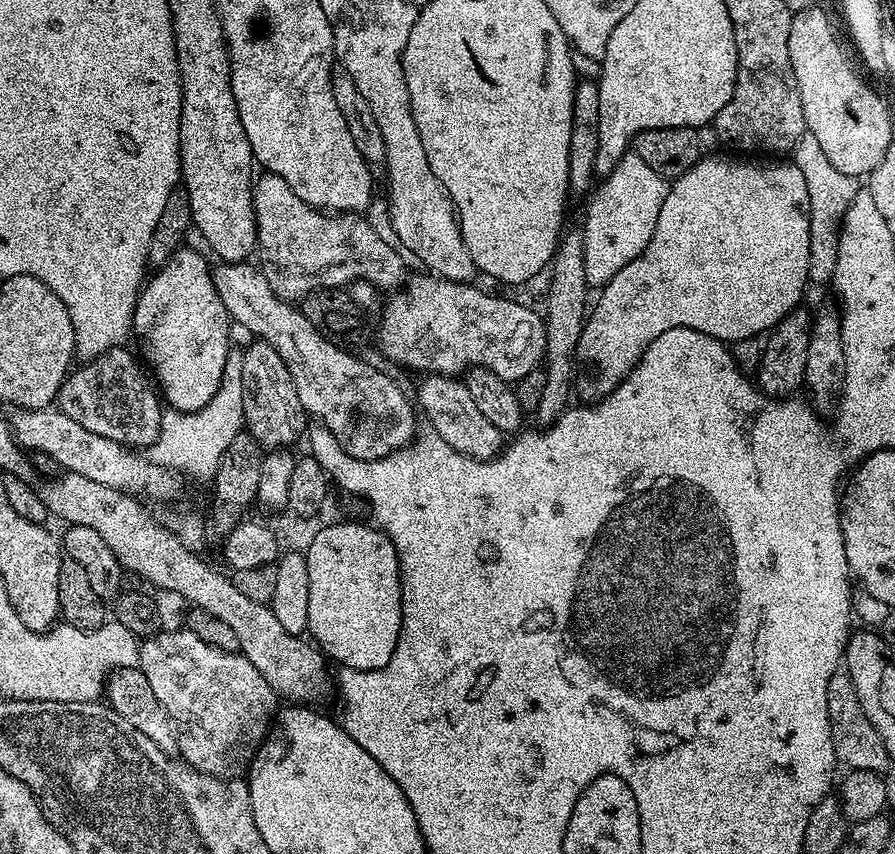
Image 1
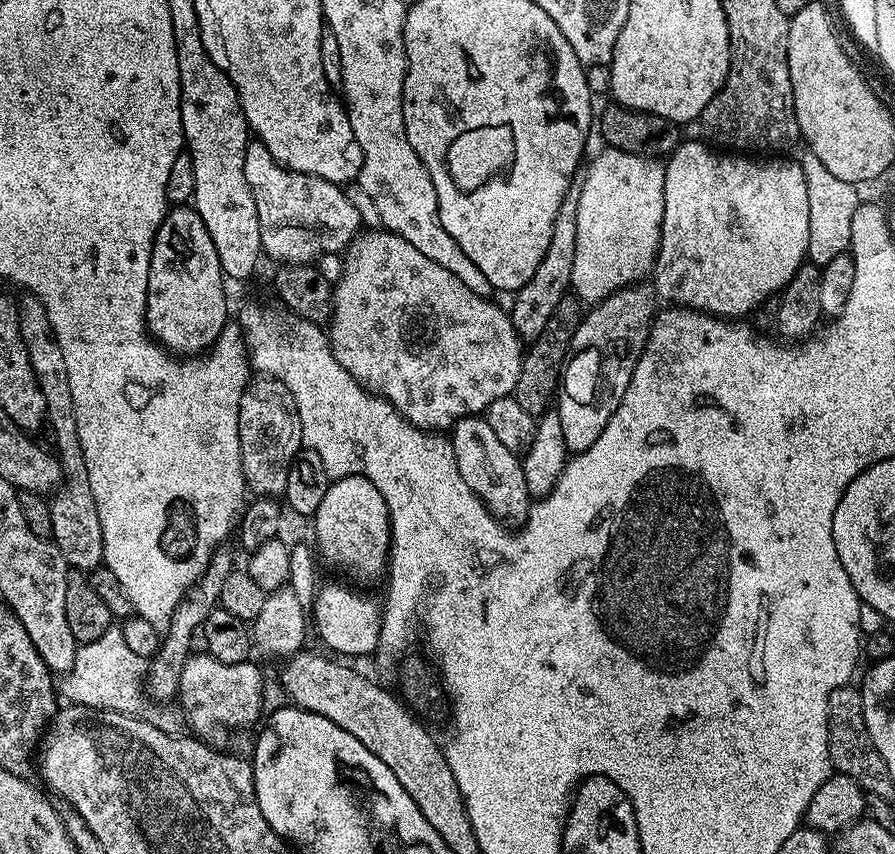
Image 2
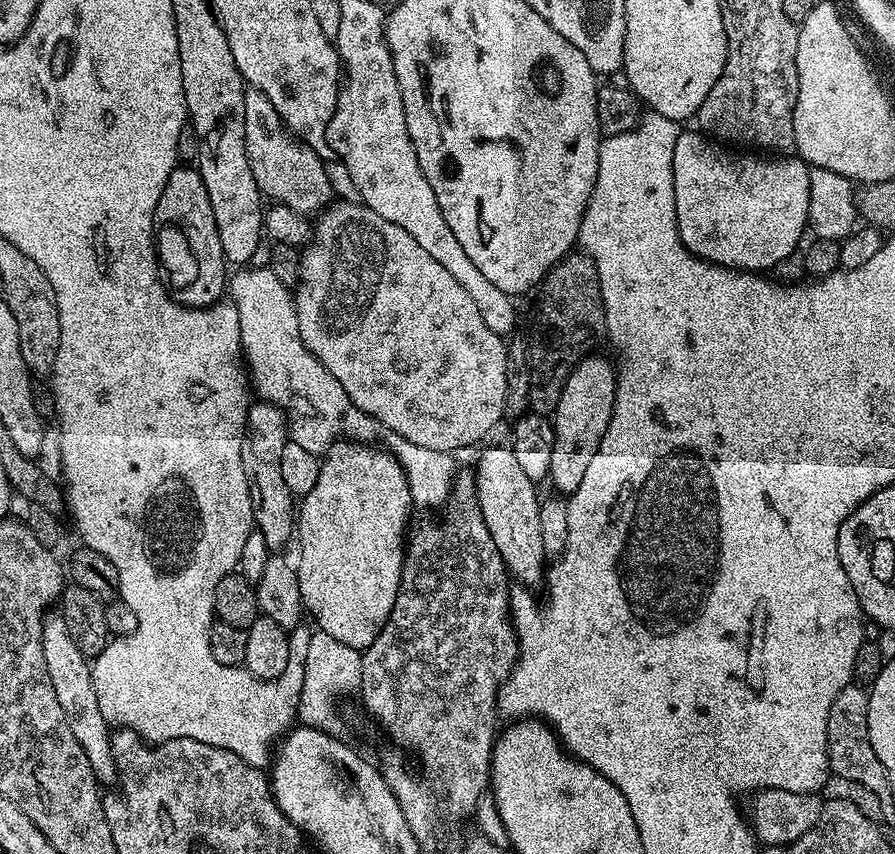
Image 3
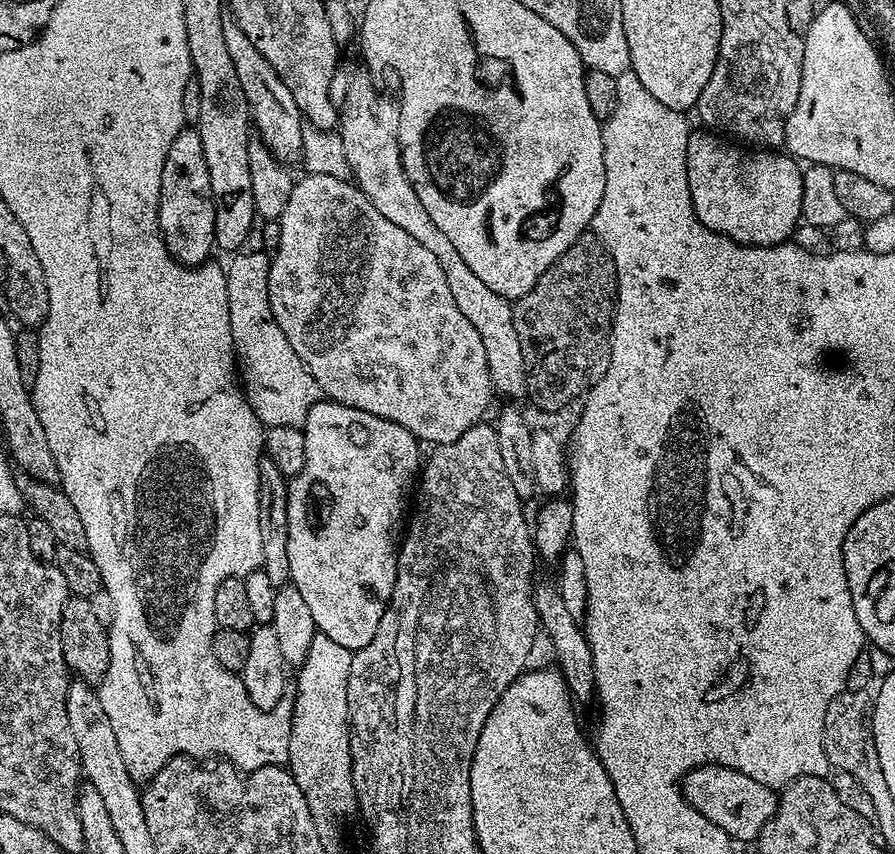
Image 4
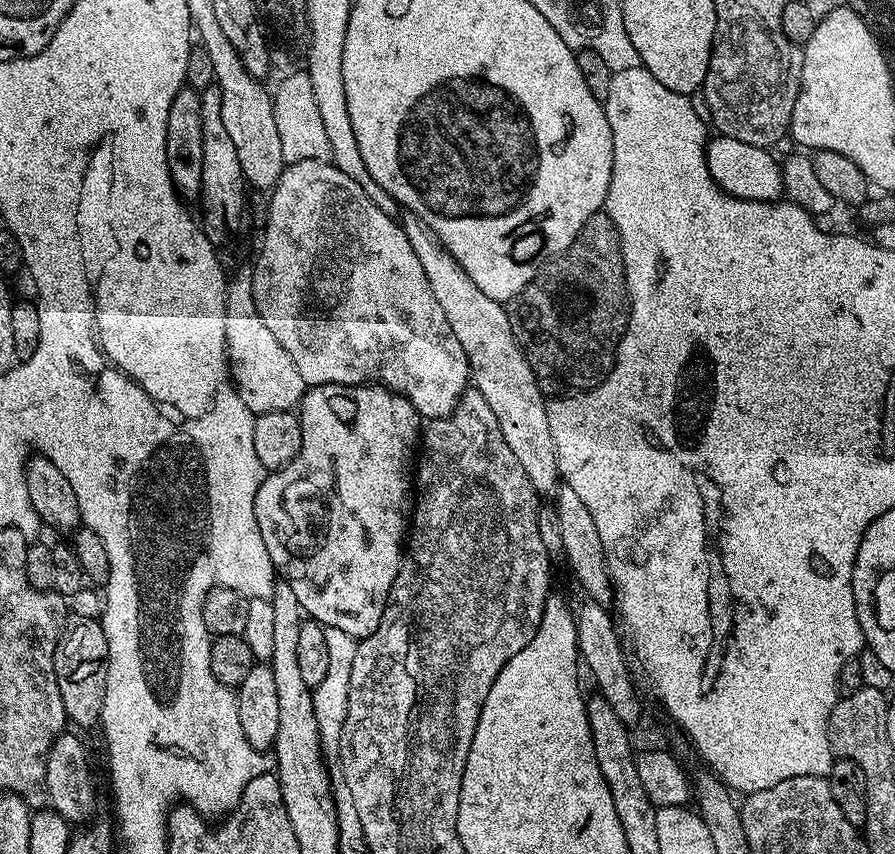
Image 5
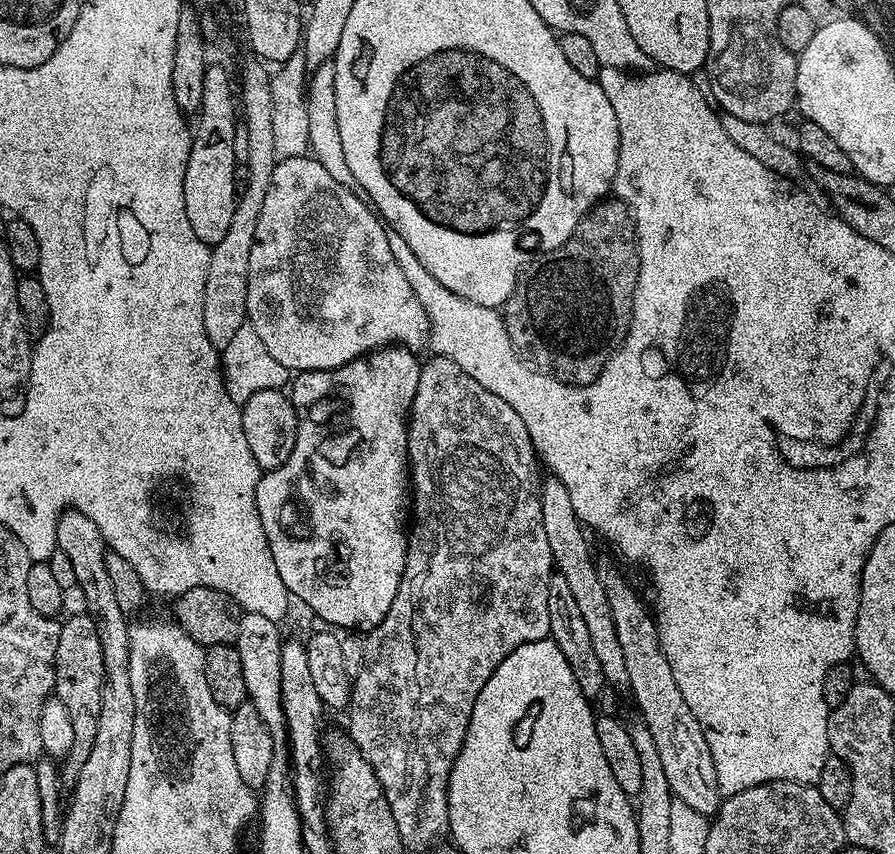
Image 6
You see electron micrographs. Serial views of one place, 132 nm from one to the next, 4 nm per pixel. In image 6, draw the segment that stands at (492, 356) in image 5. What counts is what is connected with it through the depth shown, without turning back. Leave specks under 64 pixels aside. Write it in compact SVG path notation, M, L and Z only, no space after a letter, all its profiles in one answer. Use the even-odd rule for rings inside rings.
M548 474L543 477L540 486L542 502L542 526L546 530L546 542L550 542L550 554L553 565L559 575L566 578L574 599L578 602L578 611L590 629L590 642L594 645L594 654L598 662L602 662L602 674L609 685L621 690L627 689L625 655L622 645L618 642L618 633L614 630L614 618L610 614L610 602L606 598L606 590L600 581L598 568L592 565L592 552L588 549L588 540L584 537L585 529L574 514L574 505L570 502L570 494L566 486L557 476Z

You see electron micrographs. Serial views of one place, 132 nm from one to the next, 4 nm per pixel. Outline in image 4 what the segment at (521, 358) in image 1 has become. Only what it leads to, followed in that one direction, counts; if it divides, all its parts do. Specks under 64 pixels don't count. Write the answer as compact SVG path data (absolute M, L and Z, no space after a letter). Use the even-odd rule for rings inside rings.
M309 172L301 175L293 183L290 190L290 200L286 202L286 210L282 210L280 233L278 234L278 250L271 253L268 266L268 297L272 320L286 334L286 342L294 346L294 354L302 358L304 365L310 370L314 382L318 382L321 393L335 404L345 404L358 410L366 410L366 414L374 414L378 418L386 418L390 422L398 422L398 426L406 426L410 434L428 446L449 444L466 430L485 419L484 411L494 397L494 389L490 382L490 370L486 366L486 350L482 347L482 338L478 338L478 330L474 324L458 310L454 297L450 295L450 285L446 283L446 274L442 274L442 266L438 266L438 258L426 250L426 246L418 246L406 230L394 226L387 218L382 218L374 206L356 187L352 180L329 178L326 174Z

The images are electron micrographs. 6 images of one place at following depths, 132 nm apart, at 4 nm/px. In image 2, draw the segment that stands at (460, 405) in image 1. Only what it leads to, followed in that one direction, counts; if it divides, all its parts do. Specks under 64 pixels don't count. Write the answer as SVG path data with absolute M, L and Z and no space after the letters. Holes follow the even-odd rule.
M483 415L462 417L452 425L450 439L454 458L458 462L458 474L462 474L462 482L474 490L476 499L482 501L497 521L519 525L527 520L530 497L521 457L502 446L494 430L490 430L487 419Z

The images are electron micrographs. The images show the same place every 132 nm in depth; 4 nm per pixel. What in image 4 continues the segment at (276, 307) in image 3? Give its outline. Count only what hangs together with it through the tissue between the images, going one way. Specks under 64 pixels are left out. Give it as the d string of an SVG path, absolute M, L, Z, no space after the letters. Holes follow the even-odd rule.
M263 250L248 251L233 255L229 259L233 260L226 264L224 274L226 294L230 302L232 350L236 354L242 391L261 425L268 428L300 428L306 414L310 414L313 406L322 399L322 393L302 358L294 354L294 346L286 342L286 334L282 334L282 330L278 330L272 320L268 297L269 253Z

